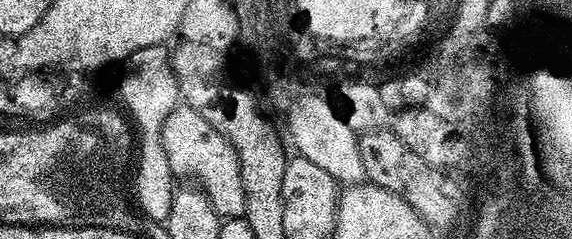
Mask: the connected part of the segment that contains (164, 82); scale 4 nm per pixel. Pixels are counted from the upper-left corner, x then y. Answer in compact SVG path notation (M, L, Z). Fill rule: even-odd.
M165 43L140 48L124 59L120 69L122 69L118 82L120 98L127 108L125 111L130 116L132 114L140 130L139 134L137 128L138 147L132 176L134 200L142 214L144 212L150 219L163 223L168 219L176 184L172 182L174 175L169 166L165 149L162 148L161 128L166 116L181 101L176 74L172 68L171 51Z

